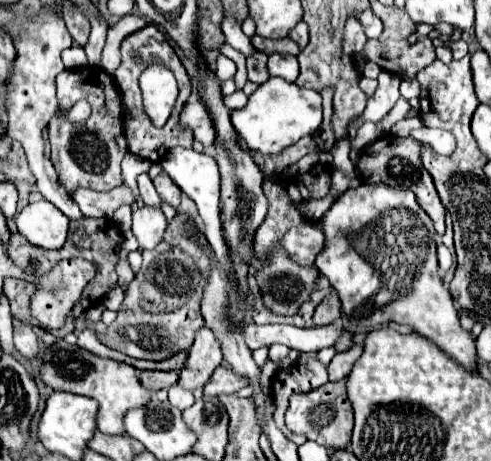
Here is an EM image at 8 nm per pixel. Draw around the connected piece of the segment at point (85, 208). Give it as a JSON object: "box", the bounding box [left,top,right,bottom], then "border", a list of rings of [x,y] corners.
{"box":[70,187,132,219],"border":[[[80,187],[78,191],[72,191],[70,197],[78,203],[80,211],[86,217],[106,217],[106,219],[112,219],[114,209],[118,209],[120,205],[132,203],[132,193],[126,187],[116,187],[106,193]]]}

